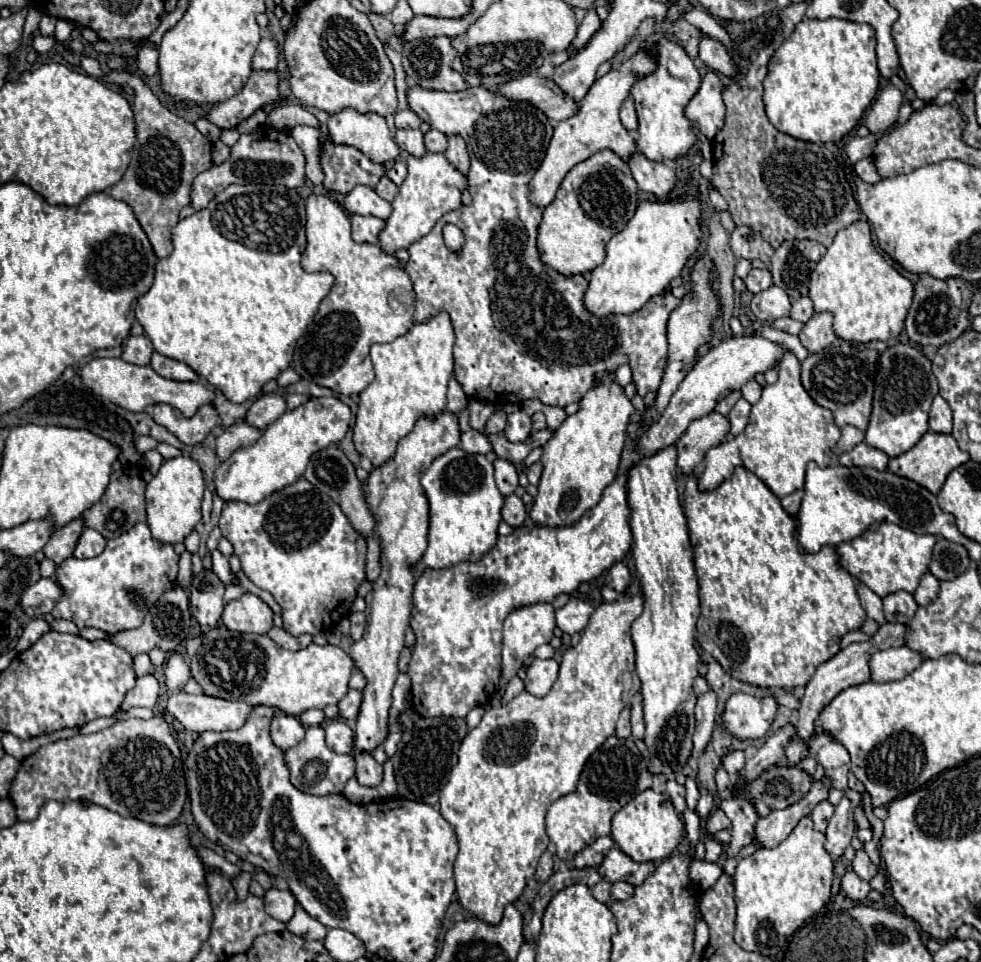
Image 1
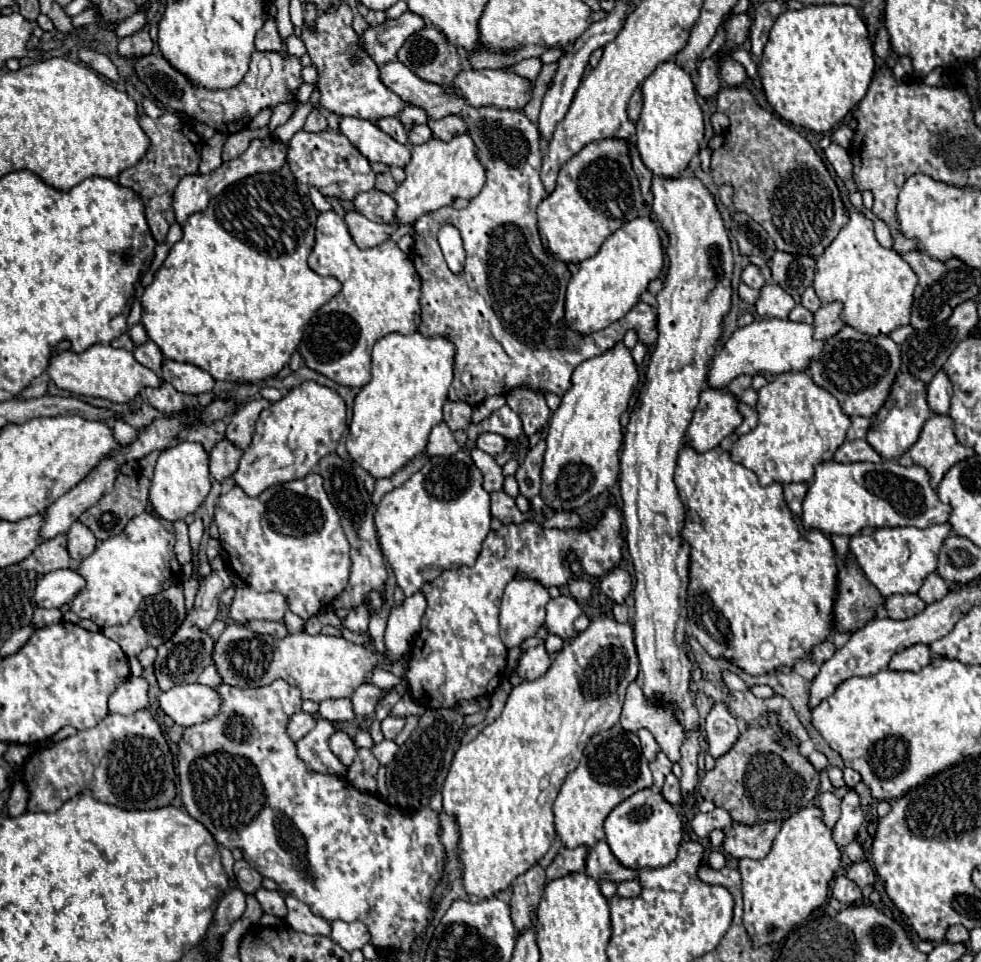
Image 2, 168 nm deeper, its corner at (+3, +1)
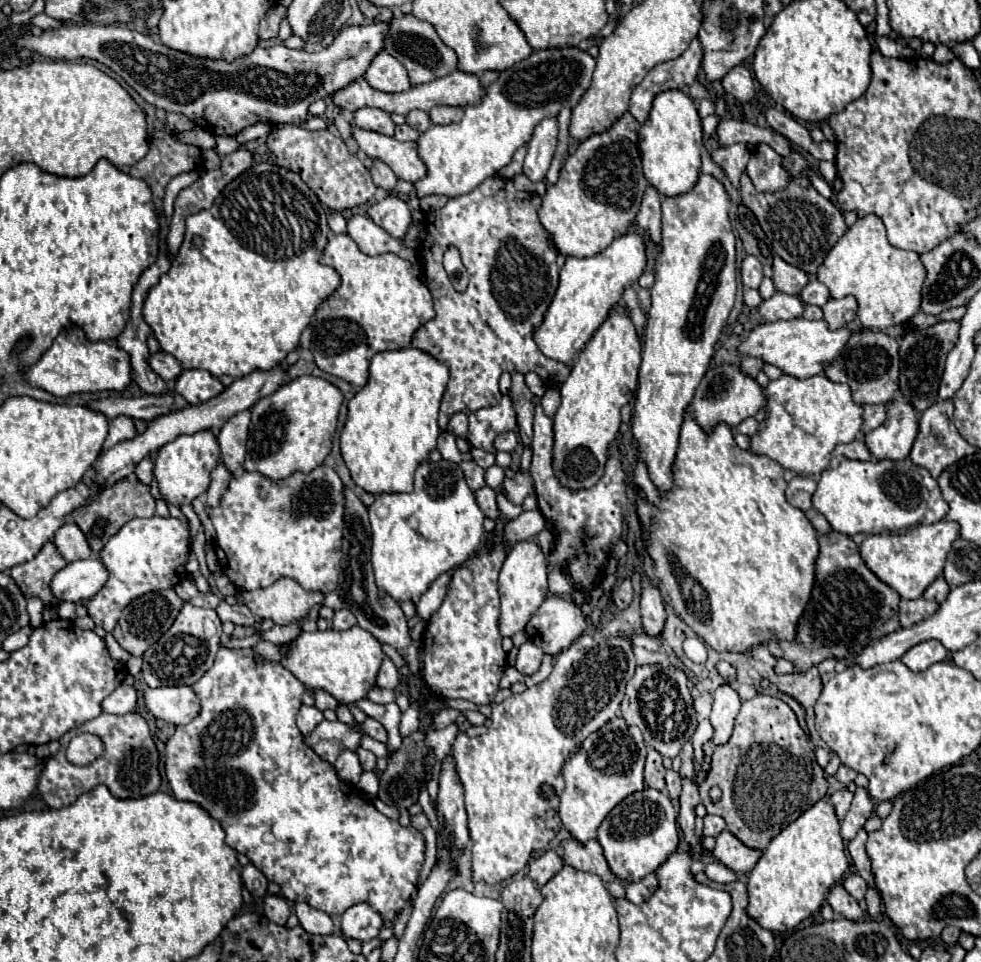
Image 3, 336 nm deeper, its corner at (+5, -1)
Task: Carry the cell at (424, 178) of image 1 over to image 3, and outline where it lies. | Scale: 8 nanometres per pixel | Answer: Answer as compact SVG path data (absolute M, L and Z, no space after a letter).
M549 48L549 50L537 50L527 60L515 64L513 68L507 68L499 74L499 78L487 86L487 94L477 106L467 106L465 116L457 124L447 126L431 126L425 134L419 138L419 158L423 160L427 168L427 176L413 182L415 198L425 198L433 194L443 194L447 198L463 196L475 190L485 178L493 176L497 170L507 166L515 154L515 150L531 140L533 128L545 118L559 114L561 108L569 106L573 108L583 92L589 88L591 76L595 70L595 58L591 58L587 52L581 52L577 48Z

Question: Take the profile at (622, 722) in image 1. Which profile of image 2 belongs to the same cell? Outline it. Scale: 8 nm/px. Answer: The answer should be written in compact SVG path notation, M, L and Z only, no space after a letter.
M631 682L627 688L621 712L621 726L629 732L647 728L661 746L661 752L665 752L671 762L681 760L679 748L685 738L685 730L679 722L679 716L673 712L671 704L657 706L655 702L651 702L637 682Z

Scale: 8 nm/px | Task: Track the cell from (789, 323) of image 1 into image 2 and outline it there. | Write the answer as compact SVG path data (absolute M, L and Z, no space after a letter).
M797 304L797 306L791 310L789 320L795 320L795 322L807 322L807 324L811 324L811 322L813 322L813 314L811 314L805 306Z

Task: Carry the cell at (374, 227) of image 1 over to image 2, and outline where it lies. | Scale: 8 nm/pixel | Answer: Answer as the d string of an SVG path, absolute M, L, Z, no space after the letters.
M347 212L345 214L345 222L349 226L351 238L355 240L355 244L359 248L375 248L383 242L387 242L393 236L393 226L385 224L385 222L373 222L369 218L365 218L359 212Z

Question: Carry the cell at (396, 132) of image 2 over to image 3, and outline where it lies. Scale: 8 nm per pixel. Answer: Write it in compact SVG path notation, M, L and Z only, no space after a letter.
M361 108L355 112L355 126L365 128L365 130L373 130L385 136L393 136L395 134L395 124L391 120L391 116L383 110L377 108Z

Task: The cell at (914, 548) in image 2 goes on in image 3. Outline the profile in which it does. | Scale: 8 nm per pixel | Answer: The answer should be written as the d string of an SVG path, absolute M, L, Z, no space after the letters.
M941 520L929 526L915 526L913 530L905 534L873 534L867 536L861 546L861 558L869 566L869 570L881 578L889 588L893 588L901 598L913 600L921 598L925 588L943 572L943 564L947 558L947 552L951 550L953 540L959 536L957 522Z

